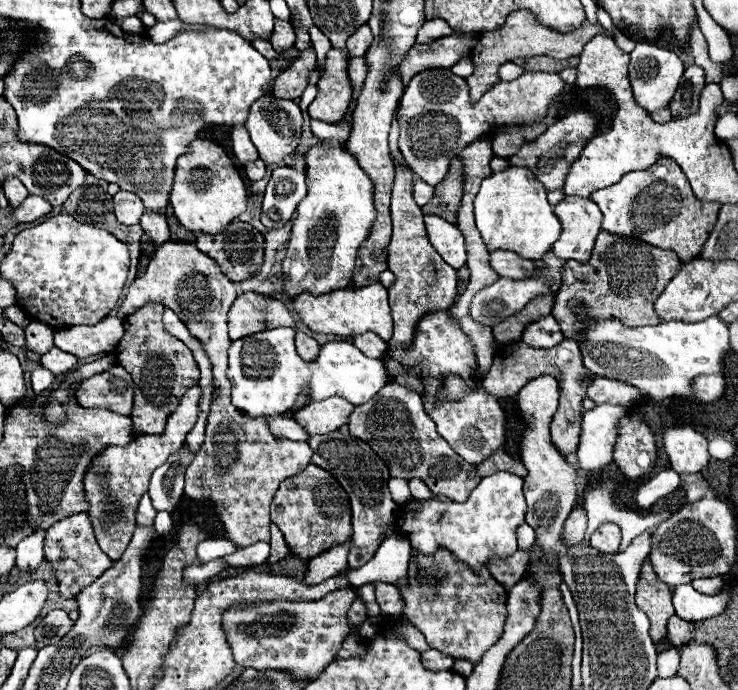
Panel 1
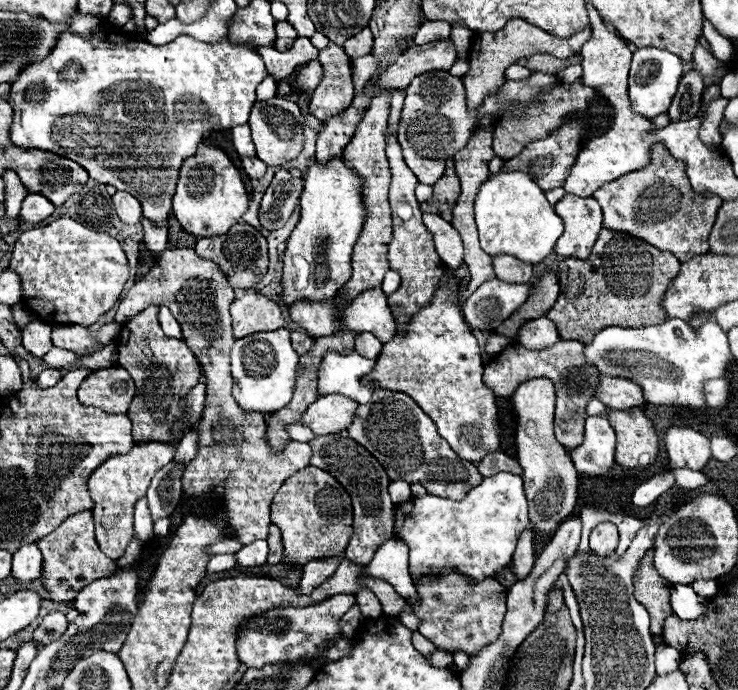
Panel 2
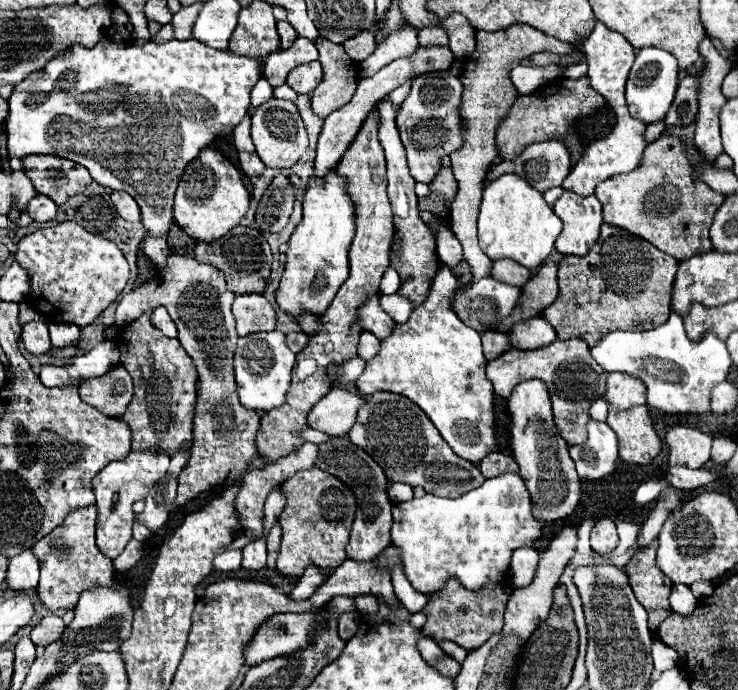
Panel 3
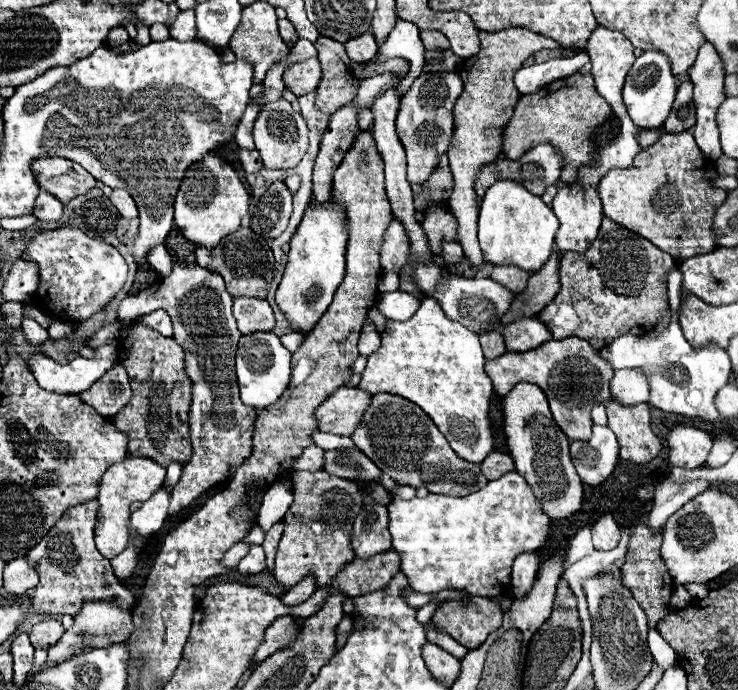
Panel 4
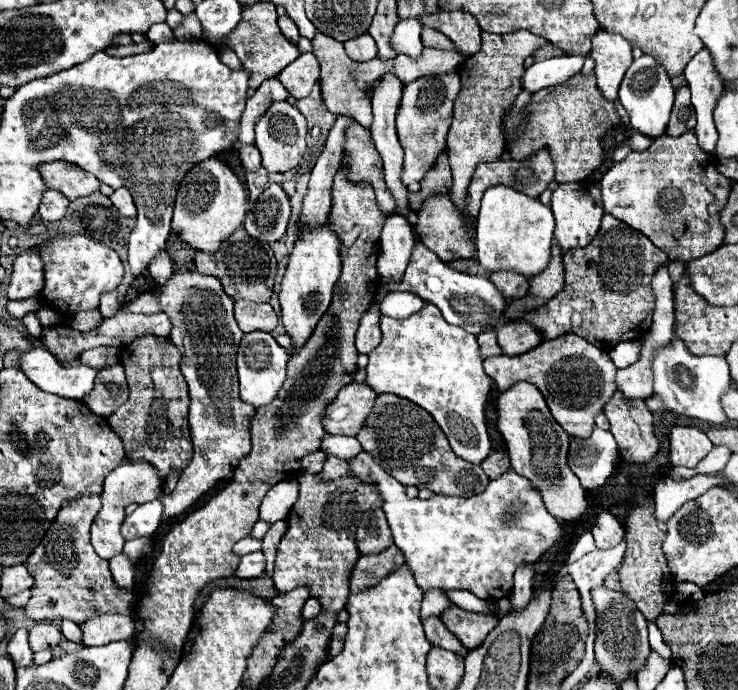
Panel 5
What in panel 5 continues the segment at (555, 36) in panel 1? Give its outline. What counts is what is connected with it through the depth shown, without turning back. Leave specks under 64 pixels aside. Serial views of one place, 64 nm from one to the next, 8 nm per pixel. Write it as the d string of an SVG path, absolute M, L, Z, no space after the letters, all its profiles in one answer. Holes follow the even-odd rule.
M526 30L514 34L490 34L482 32L482 48L480 52L468 56L464 60L466 80L458 98L454 100L454 120L448 132L448 156L450 168L454 176L452 200L458 208L464 208L466 188L470 184L472 172L476 164L498 160L504 152L504 136L502 136L502 116L508 112L516 96L522 92L520 80L524 74L524 60L540 48L540 44L550 44L548 40L530 34Z

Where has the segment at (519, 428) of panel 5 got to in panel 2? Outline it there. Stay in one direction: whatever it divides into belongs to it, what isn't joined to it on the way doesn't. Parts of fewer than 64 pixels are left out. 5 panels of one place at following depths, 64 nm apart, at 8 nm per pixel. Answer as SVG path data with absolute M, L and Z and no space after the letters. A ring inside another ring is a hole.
M532 378L520 384L512 396L512 406L518 416L516 458L522 466L530 520L538 532L548 536L554 534L558 524L572 514L578 500L578 472L568 450L554 436L554 402L554 386L546 378Z

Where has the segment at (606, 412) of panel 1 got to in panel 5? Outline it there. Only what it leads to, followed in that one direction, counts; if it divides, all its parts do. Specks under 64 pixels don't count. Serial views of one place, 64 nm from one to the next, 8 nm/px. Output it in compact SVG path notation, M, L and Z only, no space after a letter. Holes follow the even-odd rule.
M594 428L588 438L570 438L568 466L580 478L584 490L594 490L602 486L610 478L616 460L618 446L608 430Z

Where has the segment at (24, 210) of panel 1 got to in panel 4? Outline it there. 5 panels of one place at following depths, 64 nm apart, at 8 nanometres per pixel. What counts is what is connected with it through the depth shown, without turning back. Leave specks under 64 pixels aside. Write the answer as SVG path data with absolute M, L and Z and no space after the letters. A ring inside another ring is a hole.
M40 192L38 200L36 200L36 206L34 206L34 216L42 222L56 222L60 220L64 212L64 204L52 196L50 192Z

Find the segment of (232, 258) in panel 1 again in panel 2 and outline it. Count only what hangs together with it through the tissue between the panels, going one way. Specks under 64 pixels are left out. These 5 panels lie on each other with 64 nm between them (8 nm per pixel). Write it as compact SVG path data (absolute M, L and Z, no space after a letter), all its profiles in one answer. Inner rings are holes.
M234 224L224 236L214 236L214 238L198 238L194 246L196 254L204 260L216 262L222 272L228 276L228 282L232 288L256 288L256 284L264 278L268 272L268 244L266 238L252 226L248 224Z

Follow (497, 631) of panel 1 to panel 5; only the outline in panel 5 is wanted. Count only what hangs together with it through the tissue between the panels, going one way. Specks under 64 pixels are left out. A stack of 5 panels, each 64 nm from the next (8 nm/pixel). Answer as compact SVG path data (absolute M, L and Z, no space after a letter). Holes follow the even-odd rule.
M452 606L450 610L444 610L440 614L442 622L446 624L446 628L456 634L456 638L468 648L478 648L488 632L492 628L496 628L496 622L498 622L498 616L496 614L476 614L476 612L466 612L466 610L460 610L458 606Z

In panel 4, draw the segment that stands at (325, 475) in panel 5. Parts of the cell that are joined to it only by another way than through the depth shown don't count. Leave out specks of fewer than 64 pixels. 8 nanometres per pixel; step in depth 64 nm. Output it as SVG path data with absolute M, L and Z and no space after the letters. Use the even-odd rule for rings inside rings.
M326 450L324 454L326 454L324 470L332 476L366 482L366 484L378 482L378 478L380 478L380 470L360 450L346 450L346 452Z

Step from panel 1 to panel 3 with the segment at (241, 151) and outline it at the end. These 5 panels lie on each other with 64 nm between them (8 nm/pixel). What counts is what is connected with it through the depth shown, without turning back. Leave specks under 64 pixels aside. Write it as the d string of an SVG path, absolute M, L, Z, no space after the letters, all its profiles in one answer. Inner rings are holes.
M248 114L248 116L234 128L234 132L232 132L234 144L236 144L236 148L242 150L242 152L254 152L254 144L252 144L252 138L250 138L250 122L252 122L252 118L250 118L250 114Z

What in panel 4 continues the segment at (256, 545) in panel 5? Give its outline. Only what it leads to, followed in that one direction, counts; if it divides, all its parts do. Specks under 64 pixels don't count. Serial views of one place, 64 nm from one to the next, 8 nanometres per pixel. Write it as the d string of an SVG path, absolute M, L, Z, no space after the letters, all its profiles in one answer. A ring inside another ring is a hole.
M238 542L238 544L234 544L234 546L226 552L226 556L222 558L222 564L228 566L228 568L236 568L236 564L248 554L250 546L252 546L252 544L248 544L248 542Z

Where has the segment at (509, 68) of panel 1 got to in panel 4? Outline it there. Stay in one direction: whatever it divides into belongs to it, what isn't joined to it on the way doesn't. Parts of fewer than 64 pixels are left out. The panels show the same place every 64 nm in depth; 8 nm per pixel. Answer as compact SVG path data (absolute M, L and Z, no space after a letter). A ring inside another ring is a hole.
M580 52L572 58L560 58L560 60L550 58L542 64L532 64L532 66L520 68L514 76L514 84L520 90L520 94L532 94L554 80L568 78L568 76L576 74L588 60L590 58L586 52Z

